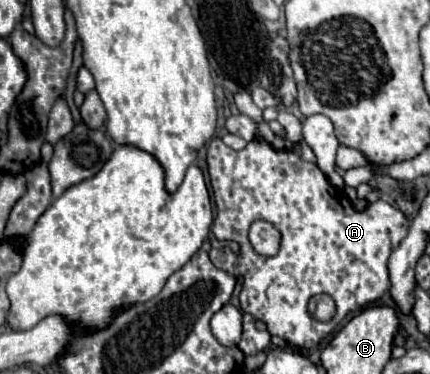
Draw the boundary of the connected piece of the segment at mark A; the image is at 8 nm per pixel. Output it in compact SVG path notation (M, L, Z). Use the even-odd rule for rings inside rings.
M214 138L208 146L208 172L218 210L212 224L212 232L218 240L238 242L242 250L242 254L234 254L228 248L210 250L210 260L214 262L214 266L226 270L228 274L244 278L240 306L256 320L264 320L272 336L280 336L292 346L314 348L322 338L332 334L350 312L366 308L390 288L390 274L386 270L386 262L392 250L404 240L410 226L406 216L398 208L390 206L384 200L376 200L366 210L356 210L346 192L332 186L316 164L304 162L292 150L274 150L260 138L256 138L244 150L238 152L228 148L220 138ZM258 218L278 226L284 236L280 252L272 258L256 254L248 242L248 228ZM314 294L330 294L334 298L338 310L332 322L318 322L308 314L306 304Z

